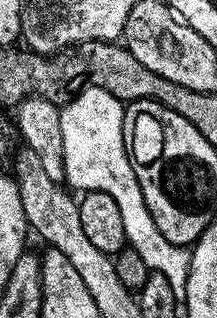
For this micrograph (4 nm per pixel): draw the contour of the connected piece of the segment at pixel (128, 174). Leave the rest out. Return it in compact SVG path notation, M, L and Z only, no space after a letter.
M87 87L81 94L74 95L68 103L62 104L61 137L65 141L65 173L63 176L76 192L100 191L109 193L109 197L113 197L113 201L117 201L117 205L121 209L121 221L125 225L128 244L134 247L137 253L141 253L148 269L162 273L169 280L169 285L173 285L173 293L183 301L187 298L187 274L191 264L191 252L188 248L173 245L169 241L165 241L165 237L161 237L161 229L157 229L157 225L145 205L141 185L133 173L133 165L129 161L127 146L123 140L124 110L125 104L122 99L113 97L113 93L100 87Z

